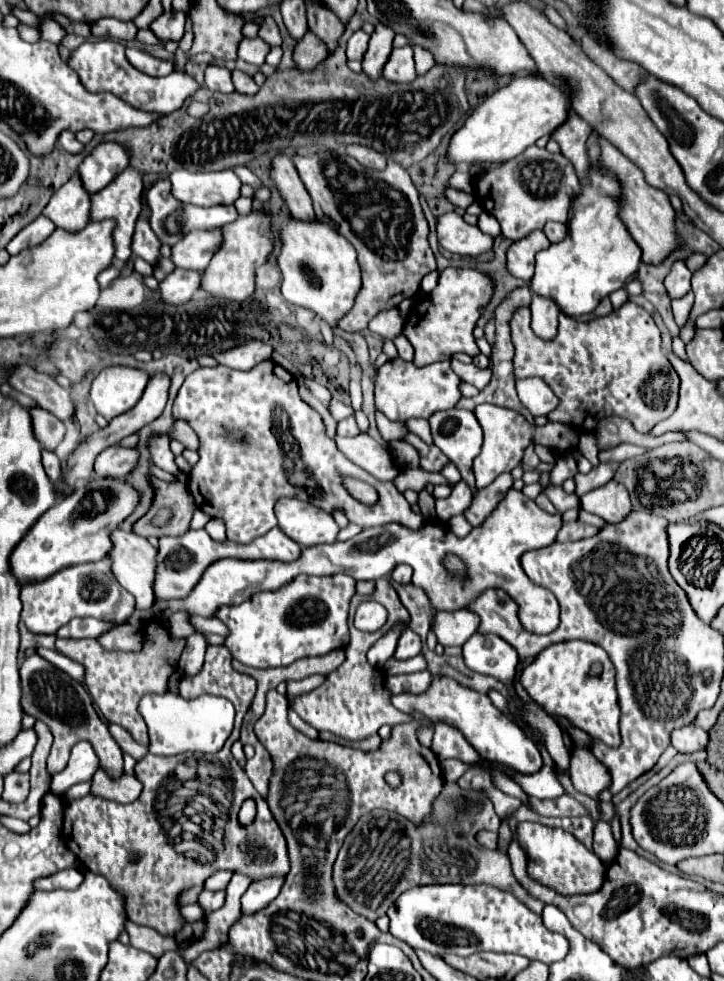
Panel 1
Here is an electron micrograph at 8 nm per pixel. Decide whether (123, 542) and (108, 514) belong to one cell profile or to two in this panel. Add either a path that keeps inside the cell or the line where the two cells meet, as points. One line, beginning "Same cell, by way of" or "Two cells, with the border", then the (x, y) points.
Two cells, with the border (106, 558), (107, 553), (110, 552), (112, 545), (110, 540), (110, 534), (117, 528)

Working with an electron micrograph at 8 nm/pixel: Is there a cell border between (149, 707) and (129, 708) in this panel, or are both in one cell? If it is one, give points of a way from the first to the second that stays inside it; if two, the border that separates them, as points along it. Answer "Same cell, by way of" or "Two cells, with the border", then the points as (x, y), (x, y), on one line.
Two cells, with the border (148, 747), (148, 729), (145, 720), (139, 713), (139, 703), (144, 694), (163, 694), (168, 690)

